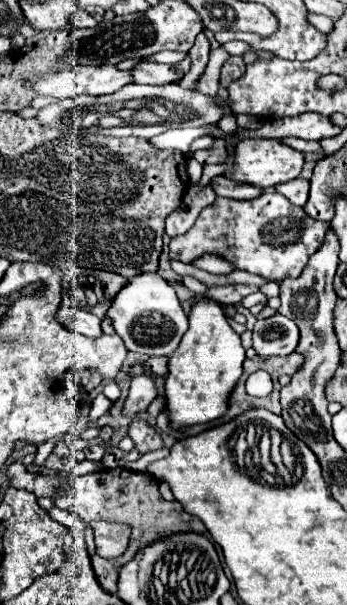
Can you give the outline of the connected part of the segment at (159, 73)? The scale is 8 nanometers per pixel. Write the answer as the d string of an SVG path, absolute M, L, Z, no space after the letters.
M139 62L131 68L131 76L137 84L171 84L175 78L183 78L181 72L177 72L169 64L155 64L155 62Z

